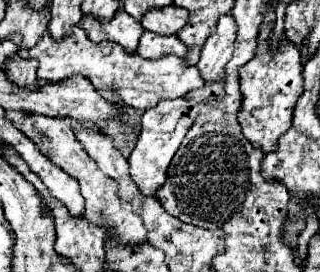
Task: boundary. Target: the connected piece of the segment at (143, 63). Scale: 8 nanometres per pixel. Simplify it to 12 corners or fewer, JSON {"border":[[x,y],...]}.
{"border":[[79,26],[35,52],[39,80],[83,76],[107,102],[141,110],[205,86],[175,56],[145,60]]}

